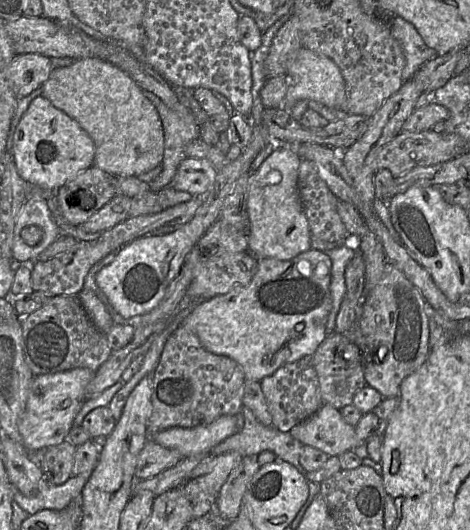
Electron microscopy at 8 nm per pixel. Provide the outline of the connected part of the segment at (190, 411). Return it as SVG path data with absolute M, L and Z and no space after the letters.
M183 325L178 326L167 340L153 372L152 413L146 426L147 440L152 440L156 433L172 427L192 428L207 425L221 416L241 413L244 406L244 383L245 373L241 365L227 356L207 351L193 332Z

